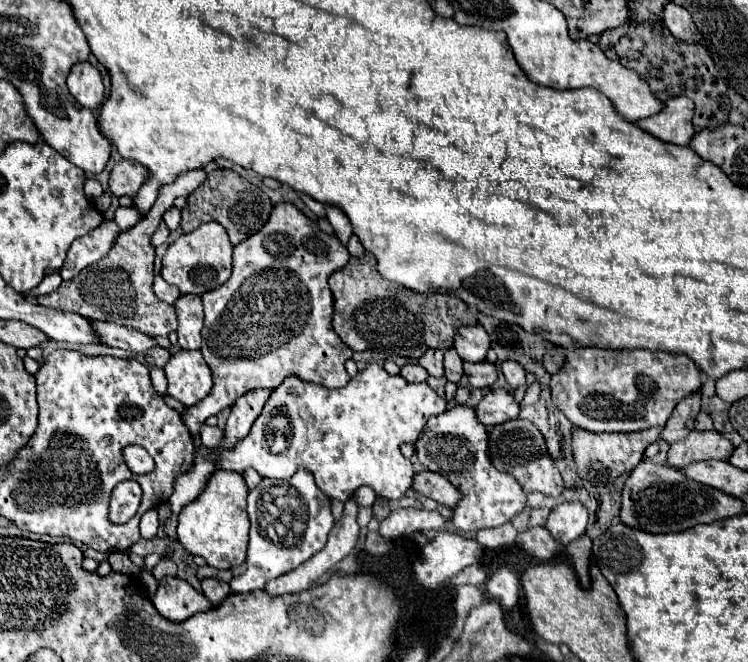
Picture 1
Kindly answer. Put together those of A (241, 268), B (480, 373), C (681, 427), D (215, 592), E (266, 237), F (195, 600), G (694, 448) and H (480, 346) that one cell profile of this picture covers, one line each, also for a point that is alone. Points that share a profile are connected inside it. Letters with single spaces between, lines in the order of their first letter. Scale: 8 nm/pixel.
A E
B
C
D
F
G
H

